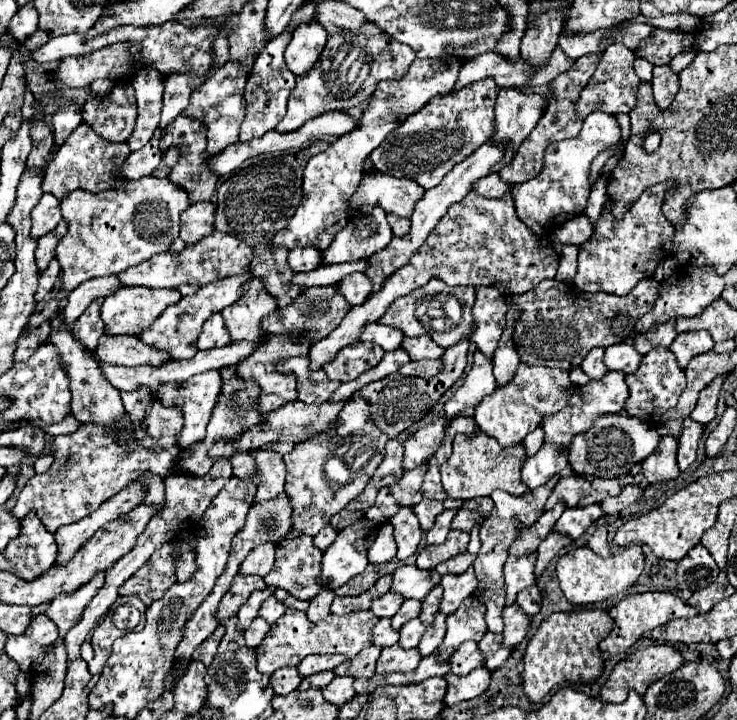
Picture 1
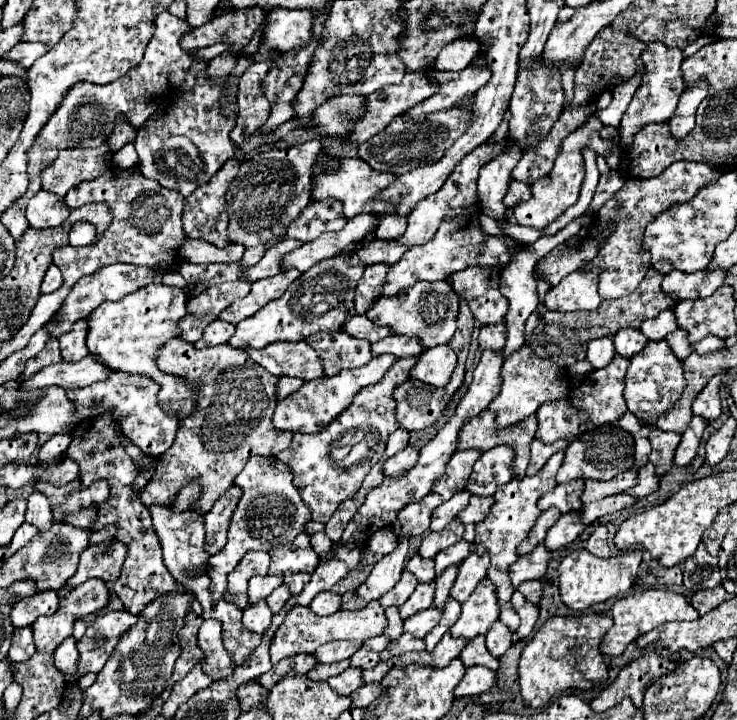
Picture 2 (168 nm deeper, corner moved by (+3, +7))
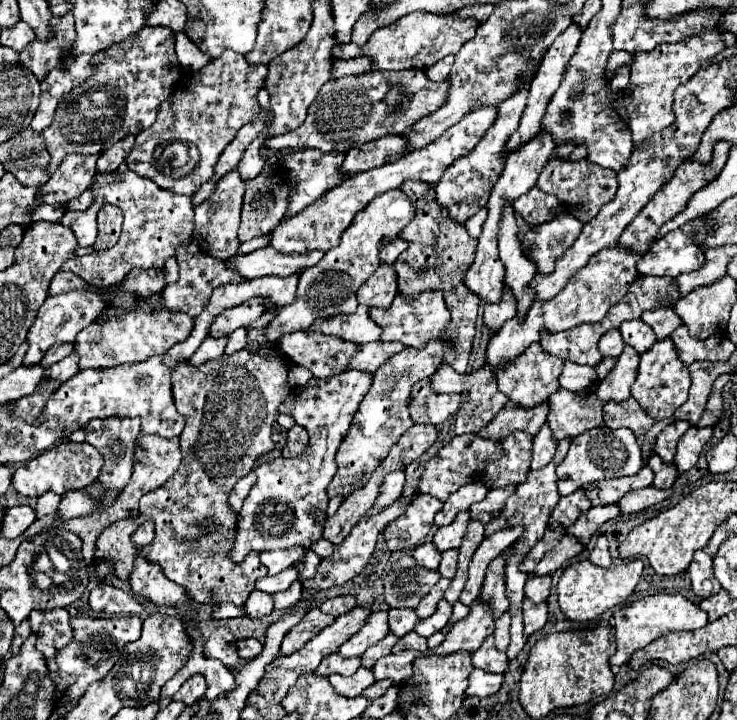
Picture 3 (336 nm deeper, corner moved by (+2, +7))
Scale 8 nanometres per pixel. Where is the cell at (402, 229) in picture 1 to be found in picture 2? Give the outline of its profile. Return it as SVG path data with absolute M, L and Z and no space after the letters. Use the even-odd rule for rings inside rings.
M386 214L382 216L376 236L382 240L394 240L400 238L406 232L406 216L396 216L396 214Z

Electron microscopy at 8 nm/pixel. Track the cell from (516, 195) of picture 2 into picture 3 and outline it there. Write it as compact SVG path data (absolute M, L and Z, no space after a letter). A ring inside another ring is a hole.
M531 188L525 196L515 200L513 208L517 214L525 218L529 228L535 228L557 216L557 210L561 208L561 200L557 200L557 196L553 194L541 192L539 188Z

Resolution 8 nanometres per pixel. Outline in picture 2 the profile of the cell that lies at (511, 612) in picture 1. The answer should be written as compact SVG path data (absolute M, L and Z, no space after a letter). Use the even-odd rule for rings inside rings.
M518 590L512 594L512 606L516 610L516 614L520 616L520 626L516 630L516 638L526 638L532 628L534 628L534 622L538 620L538 606L530 604Z

